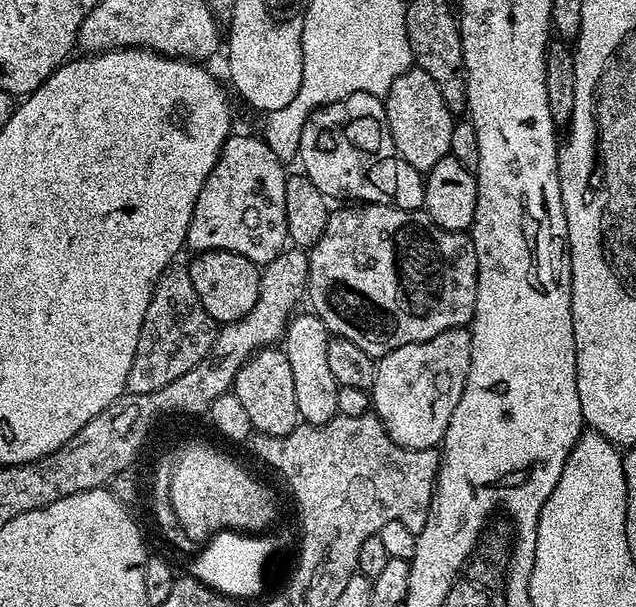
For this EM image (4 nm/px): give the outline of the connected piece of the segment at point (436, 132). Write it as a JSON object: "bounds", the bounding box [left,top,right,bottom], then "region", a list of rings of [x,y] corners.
{"bounds":[383,67,454,175],"region":[[[413,67],[398,75],[383,102],[397,157],[427,175],[434,163],[449,156],[454,115],[446,103],[442,103],[442,91],[438,91],[438,83],[434,83],[426,71]]]}

